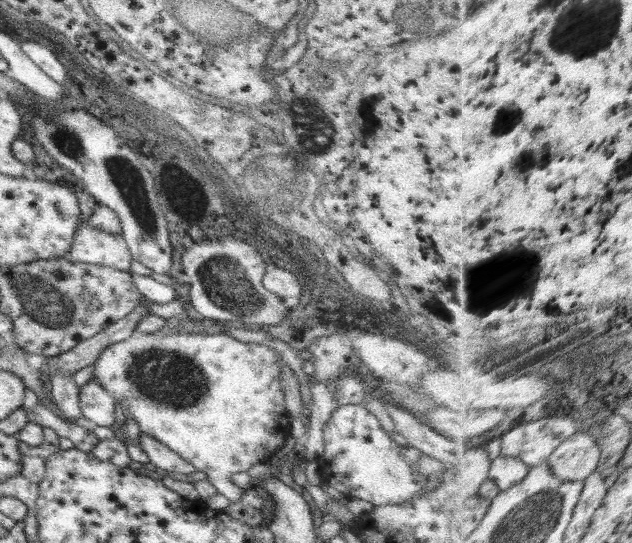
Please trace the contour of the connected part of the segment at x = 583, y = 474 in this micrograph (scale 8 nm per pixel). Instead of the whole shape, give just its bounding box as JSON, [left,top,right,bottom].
[549,432,602,481]

